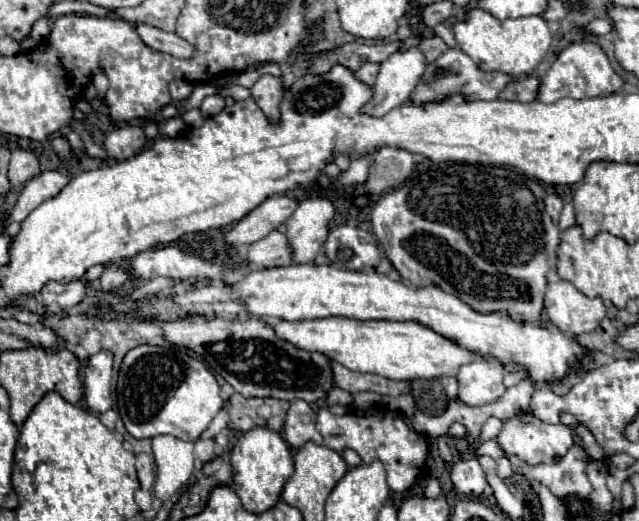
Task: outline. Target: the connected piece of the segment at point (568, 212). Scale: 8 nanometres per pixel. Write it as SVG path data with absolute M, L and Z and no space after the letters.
M566 203L564 209L562 209L562 215L560 215L560 223L558 223L558 229L560 231L566 231L568 227L572 227L576 221L574 221L574 207L572 203Z

